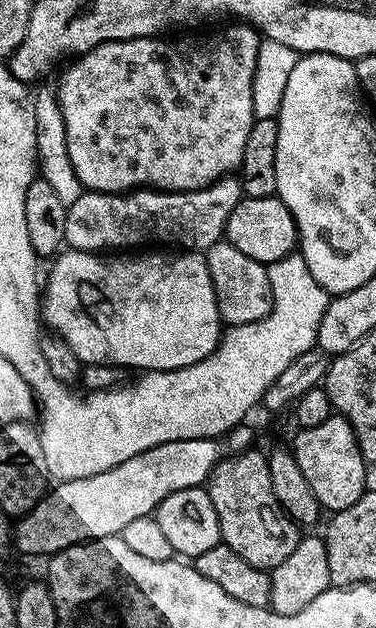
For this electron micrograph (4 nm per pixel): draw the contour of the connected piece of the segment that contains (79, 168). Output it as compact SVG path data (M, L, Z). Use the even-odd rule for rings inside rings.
M234 25L231 31L226 31L223 35L210 35L207 39L202 39L199 43L165 43L167 40L162 37L140 37L139 39L121 39L120 41L108 41L102 43L99 47L91 49L87 55L79 55L73 60L74 67L70 67L62 75L62 80L56 86L56 94L58 104L60 105L60 113L64 117L64 133L66 134L66 144L68 145L68 157L72 161L72 169L76 173L76 177L82 183L83 188L88 191L103 191L104 193L112 193L113 195L121 195L124 191L137 191L139 189L153 189L156 191L199 191L208 185L212 185L216 181L233 176L235 172L241 168L242 158L244 157L244 144L248 142L248 133L252 133L252 125L254 124L254 110L252 109L252 85L256 77L256 59L258 50L262 44L259 32L255 31L249 25Z

